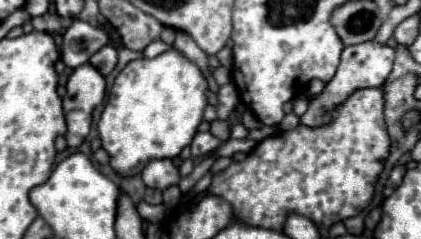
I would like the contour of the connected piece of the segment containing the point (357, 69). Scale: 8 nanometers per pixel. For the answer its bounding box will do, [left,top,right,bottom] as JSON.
[300,40,394,126]

